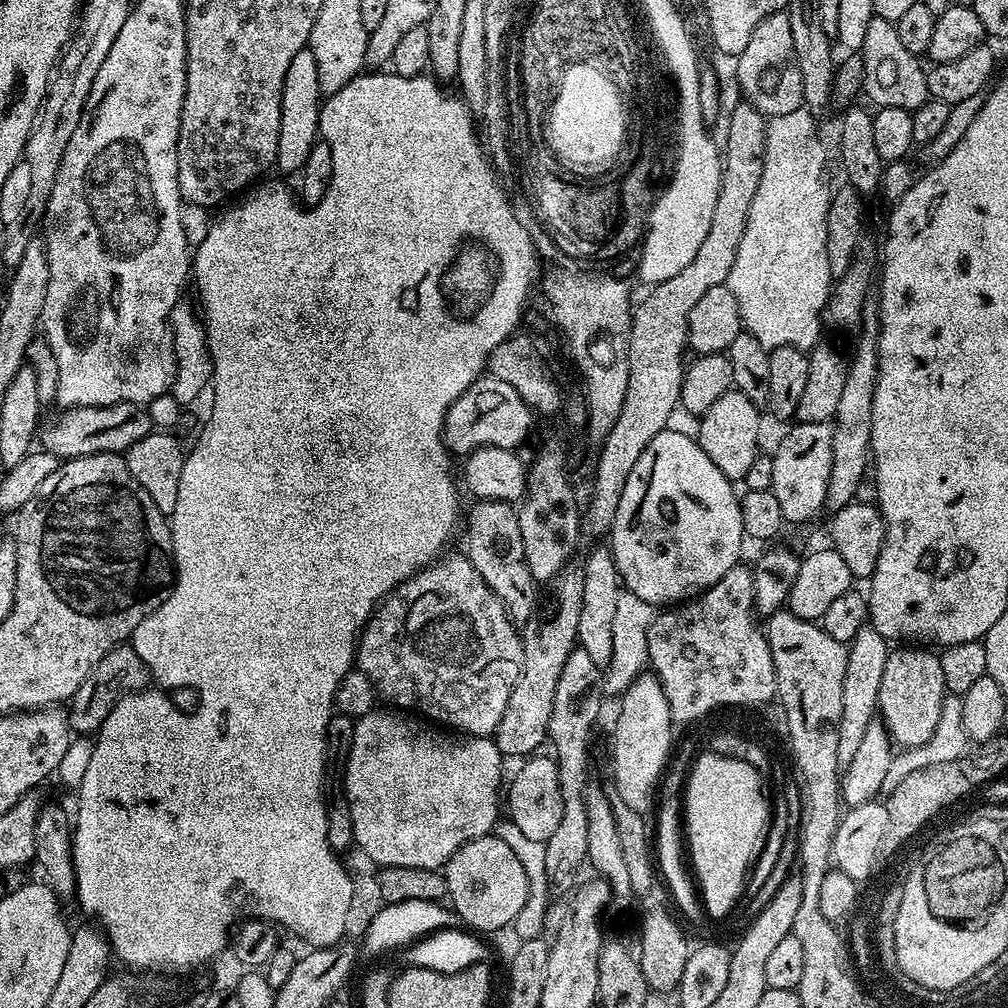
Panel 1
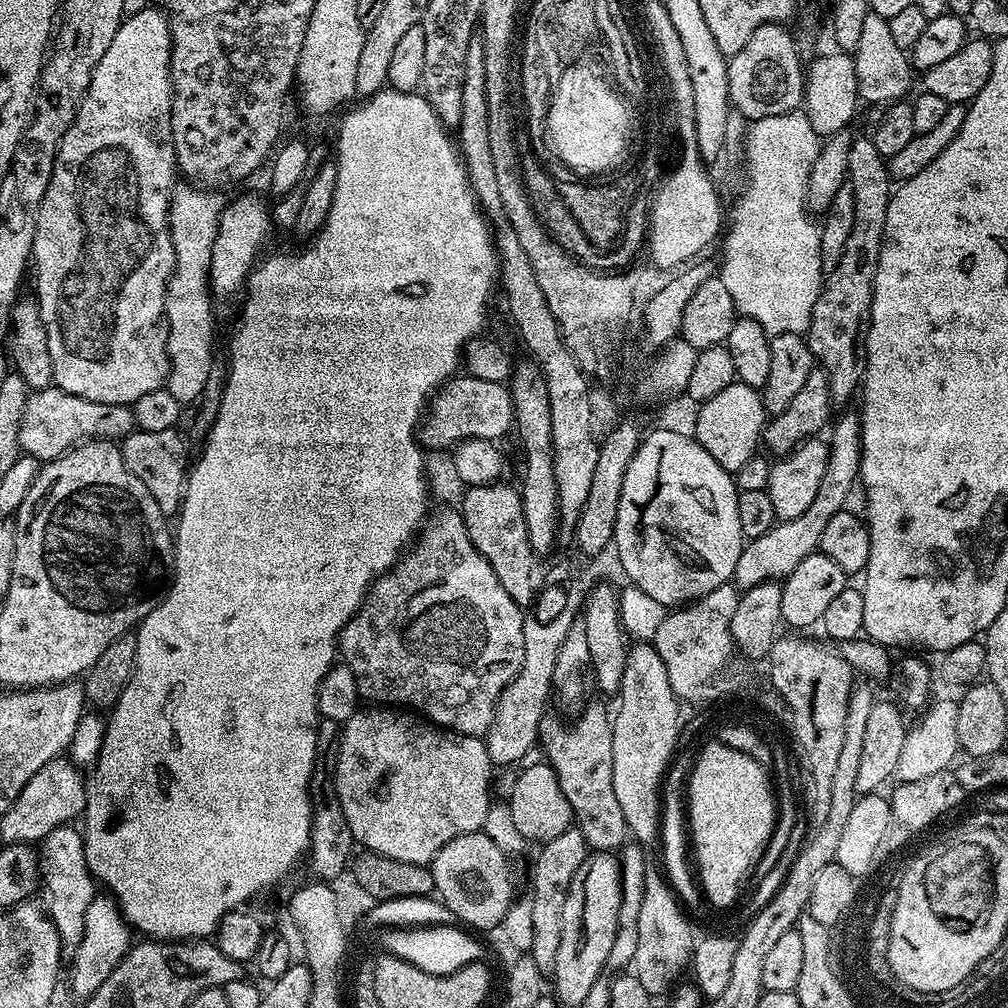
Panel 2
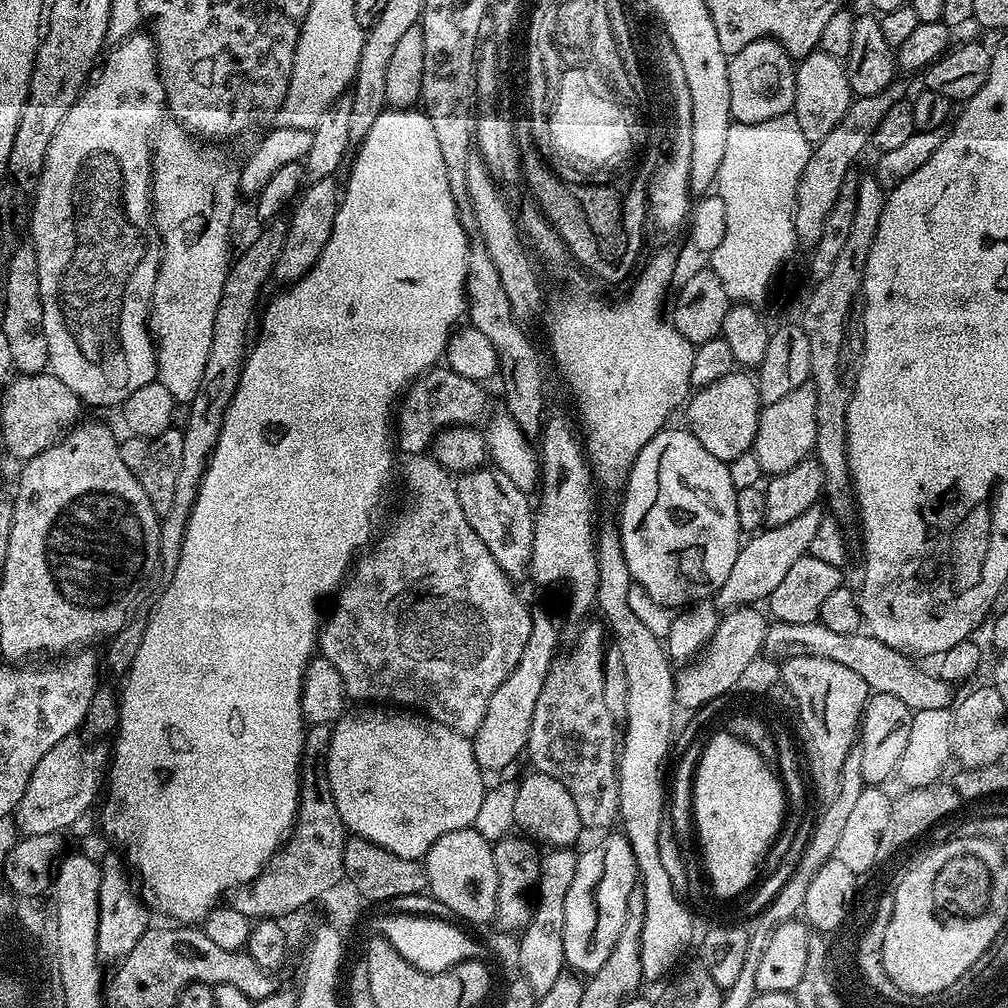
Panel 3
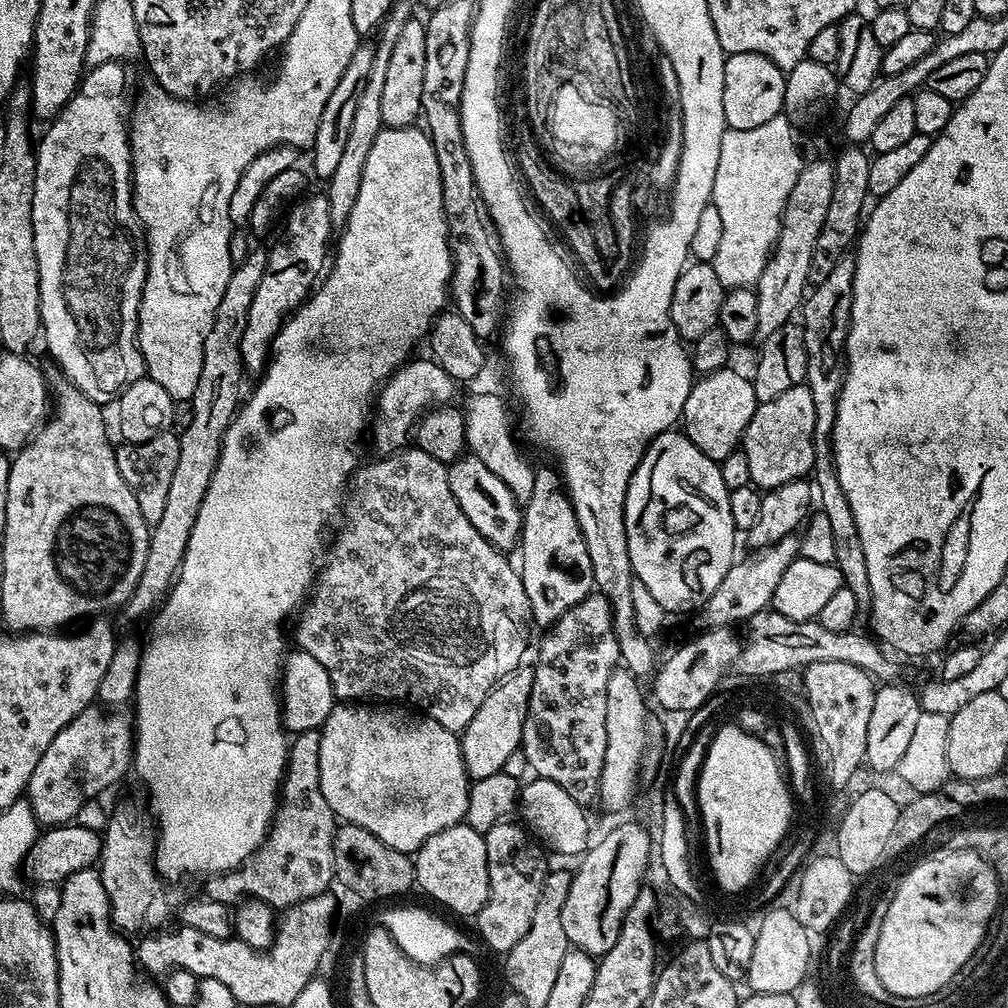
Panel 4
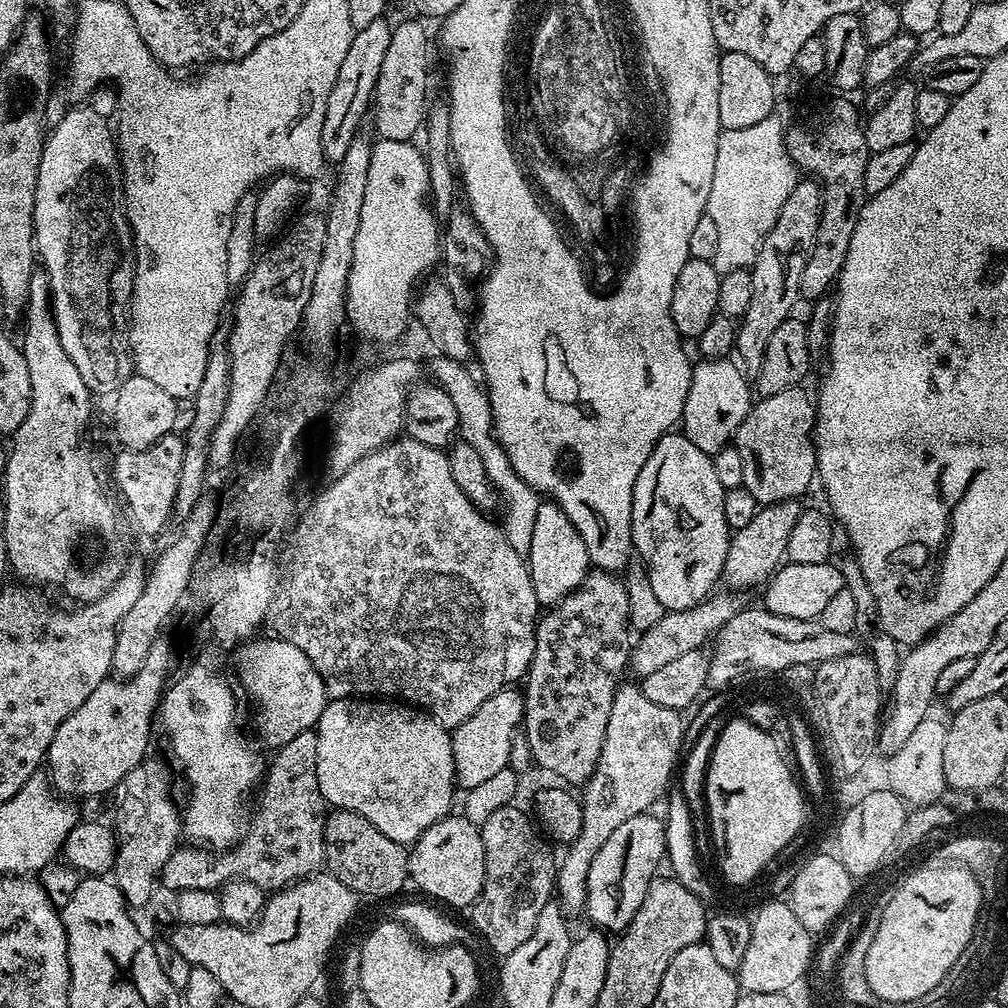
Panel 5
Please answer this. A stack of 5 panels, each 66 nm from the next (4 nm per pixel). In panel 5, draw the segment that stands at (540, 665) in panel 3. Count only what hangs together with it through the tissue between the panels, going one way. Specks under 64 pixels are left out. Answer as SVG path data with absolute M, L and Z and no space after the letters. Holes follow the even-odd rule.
M509 686L495 692L466 722L462 722L457 728L451 729L452 749L454 750L454 762L456 763L456 783L461 789L467 790L474 786L481 785L483 781L488 781L489 777L509 767L510 759L514 755L512 739L518 735L518 729L521 727L524 718L524 698L515 687Z

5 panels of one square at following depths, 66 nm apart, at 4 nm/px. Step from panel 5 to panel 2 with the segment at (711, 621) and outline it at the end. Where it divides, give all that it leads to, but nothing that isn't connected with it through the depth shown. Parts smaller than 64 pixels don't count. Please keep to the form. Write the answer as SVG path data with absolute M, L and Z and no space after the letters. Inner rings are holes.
M844 410L840 417L831 423L832 434L827 437L828 465L826 474L822 474L822 482L818 485L818 494L814 494L814 502L806 506L805 512L798 518L790 518L777 522L766 534L745 543L742 554L738 558L734 584L737 589L747 590L764 583L766 580L783 581L789 576L810 553L820 547L822 530L834 514L845 511L848 495L852 487L857 487L860 479L860 463L862 462L862 442L860 441L860 414L856 410Z

